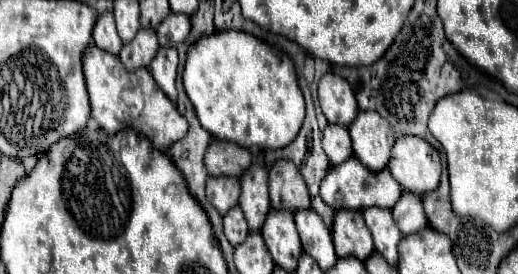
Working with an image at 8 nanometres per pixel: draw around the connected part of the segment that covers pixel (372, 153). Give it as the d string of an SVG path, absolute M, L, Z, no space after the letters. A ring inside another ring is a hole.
M366 110L356 116L354 124L350 124L348 130L352 138L354 156L370 172L384 170L390 160L390 150L396 142L394 130L390 128L388 120L384 120L374 110Z

